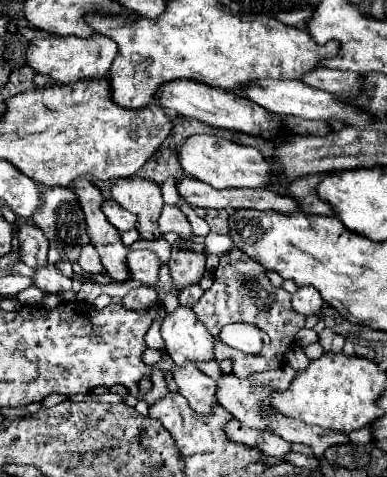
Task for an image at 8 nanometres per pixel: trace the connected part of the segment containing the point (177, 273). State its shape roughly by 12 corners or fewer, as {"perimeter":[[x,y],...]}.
{"perimeter":[[178,237],[168,263],[174,287],[198,283],[204,275],[202,253],[186,249],[192,239]]}

